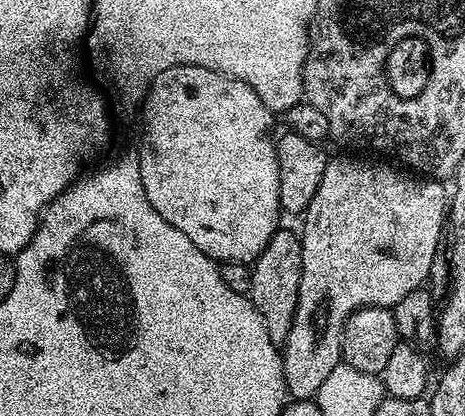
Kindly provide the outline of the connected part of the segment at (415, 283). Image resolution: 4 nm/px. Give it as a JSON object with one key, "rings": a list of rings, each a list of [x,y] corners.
{"rings":[[[354,156],[358,158],[334,158],[331,157],[324,168],[324,180],[320,180],[320,188],[316,188],[316,196],[312,196],[312,204],[304,211],[304,219],[306,223],[300,229],[300,237],[302,240],[302,268],[306,270],[306,278],[314,278],[314,286],[322,286],[322,290],[306,290],[306,294],[322,294],[322,302],[318,302],[318,306],[314,306],[314,334],[318,334],[318,330],[330,330],[330,334],[334,334],[334,338],[330,338],[330,342],[337,342],[340,346],[346,335],[346,325],[348,320],[357,310],[362,310],[366,306],[385,306],[392,308],[400,300],[404,300],[404,296],[408,296],[408,292],[423,289],[424,283],[430,277],[430,269],[435,258],[439,257],[440,250],[438,245],[441,244],[442,238],[444,242],[444,227],[448,222],[448,190],[446,190],[441,181],[423,180],[418,176],[411,176],[409,173],[403,172],[401,169],[395,168],[393,165],[381,166],[378,162],[365,162],[365,157]]]}

